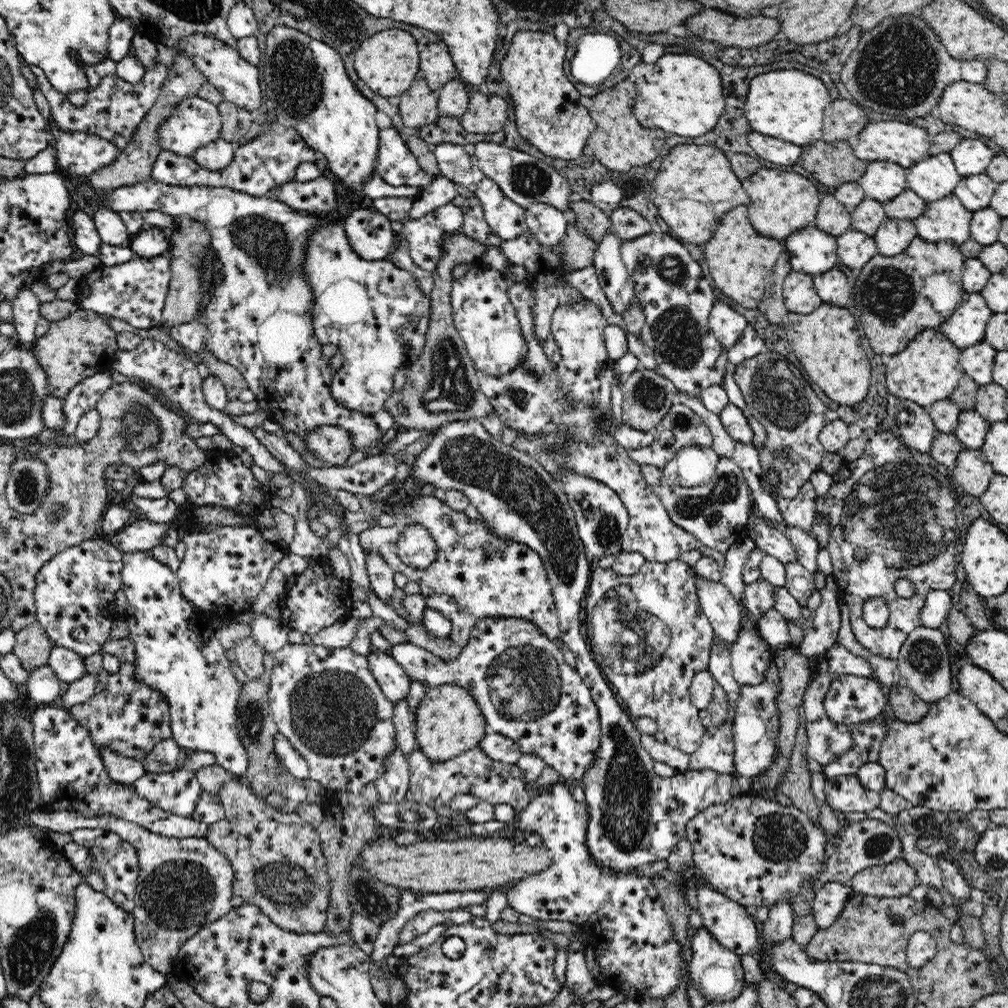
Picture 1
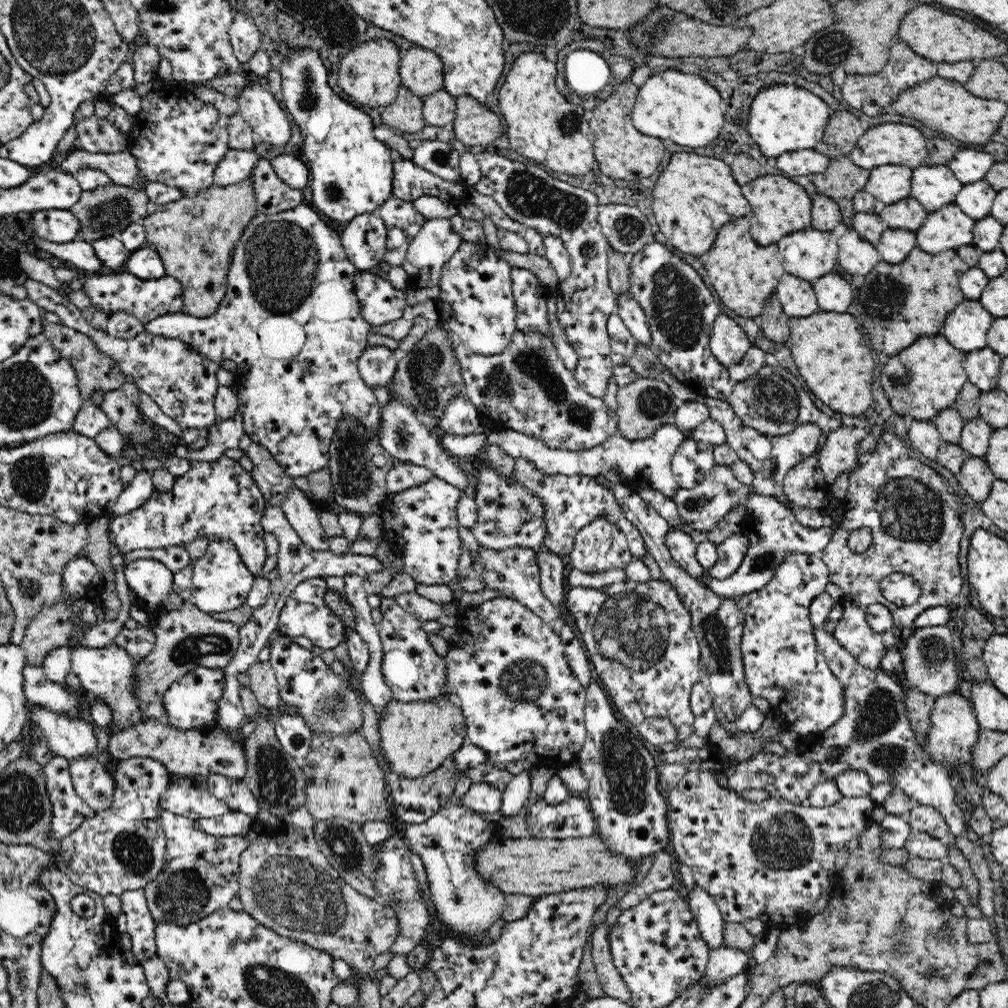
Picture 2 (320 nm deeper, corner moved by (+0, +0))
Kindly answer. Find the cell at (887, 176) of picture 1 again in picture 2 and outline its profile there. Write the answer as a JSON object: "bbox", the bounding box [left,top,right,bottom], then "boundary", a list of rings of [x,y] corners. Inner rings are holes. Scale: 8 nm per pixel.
{"bbox":[863,165,911,205],"boundary":[[[882,165],[869,171],[869,179],[863,188],[885,205],[904,200],[911,191],[911,167]]]}

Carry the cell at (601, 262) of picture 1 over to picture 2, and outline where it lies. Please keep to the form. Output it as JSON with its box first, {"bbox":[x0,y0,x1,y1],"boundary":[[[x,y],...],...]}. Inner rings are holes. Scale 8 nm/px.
{"bbox":[616,295,653,349],"boundary":[[[620,295],[617,298],[616,313],[622,317],[624,324],[638,341],[638,344],[651,349],[653,336],[648,324],[648,317],[638,305],[636,299],[632,295]]]}

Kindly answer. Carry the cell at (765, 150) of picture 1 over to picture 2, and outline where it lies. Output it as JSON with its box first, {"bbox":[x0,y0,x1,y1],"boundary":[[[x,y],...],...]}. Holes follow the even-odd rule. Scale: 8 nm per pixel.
{"bbox":[777,149,830,176],"boundary":[[[816,149],[797,150],[781,154],[777,158],[777,166],[786,176],[808,176],[823,173],[829,165],[830,158]]]}

